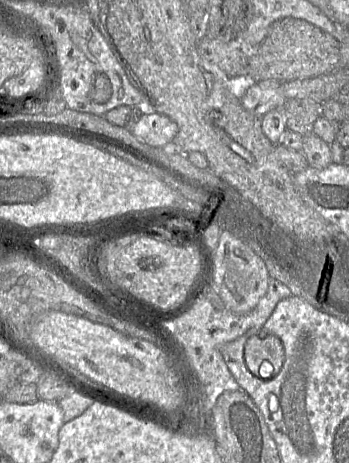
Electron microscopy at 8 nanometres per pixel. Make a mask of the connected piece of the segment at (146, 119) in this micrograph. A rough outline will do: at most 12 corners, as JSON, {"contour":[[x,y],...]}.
{"contour":[[144,113],[130,128],[152,147],[170,143],[177,124],[161,113]]}

